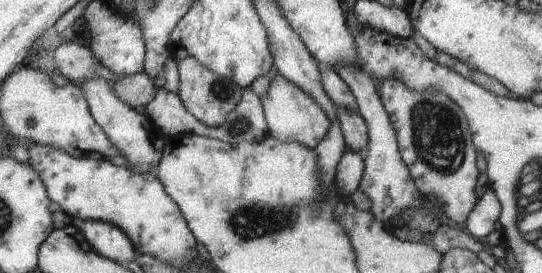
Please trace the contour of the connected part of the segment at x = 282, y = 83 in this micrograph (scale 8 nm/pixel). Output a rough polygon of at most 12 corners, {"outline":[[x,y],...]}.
{"outline":[[278,74],[260,98],[268,134],[314,149],[331,121]]}

